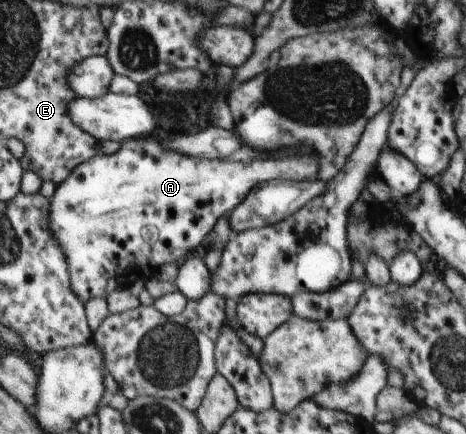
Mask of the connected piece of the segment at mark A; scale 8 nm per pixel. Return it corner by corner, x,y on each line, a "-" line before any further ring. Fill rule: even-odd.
155,133
124,140
120,150
110,156
100,151
88,162
76,166
68,178
57,185
49,199
49,229
66,257
71,289
83,303
96,297
106,299
116,289
128,287
136,278
156,277
164,265
182,264
188,256
195,254
198,246
206,243
216,223
234,210
260,182
274,178
308,180
318,172
318,160
310,158
308,162
304,156
294,160
280,158
278,162
256,160
250,164
226,159
204,160
174,152
166,142
166,135

